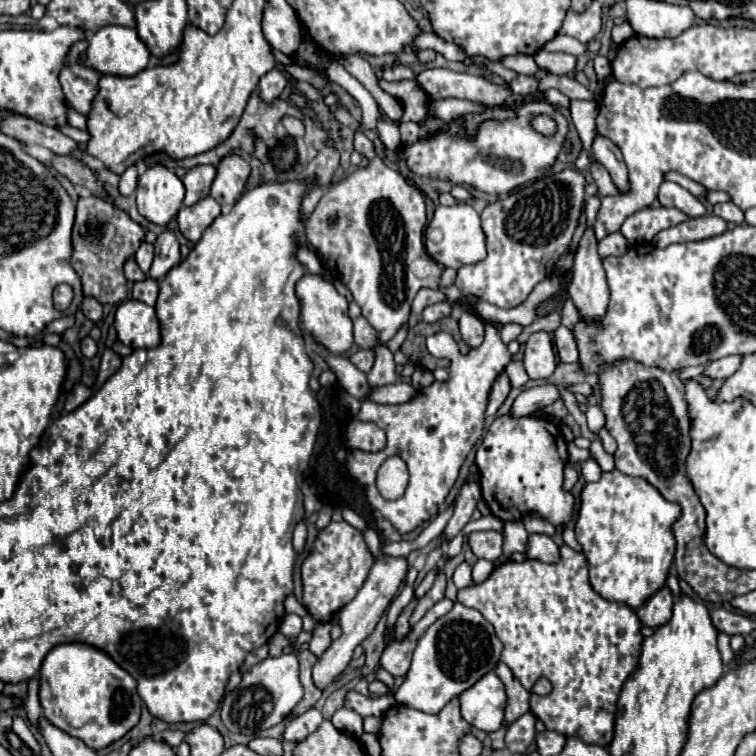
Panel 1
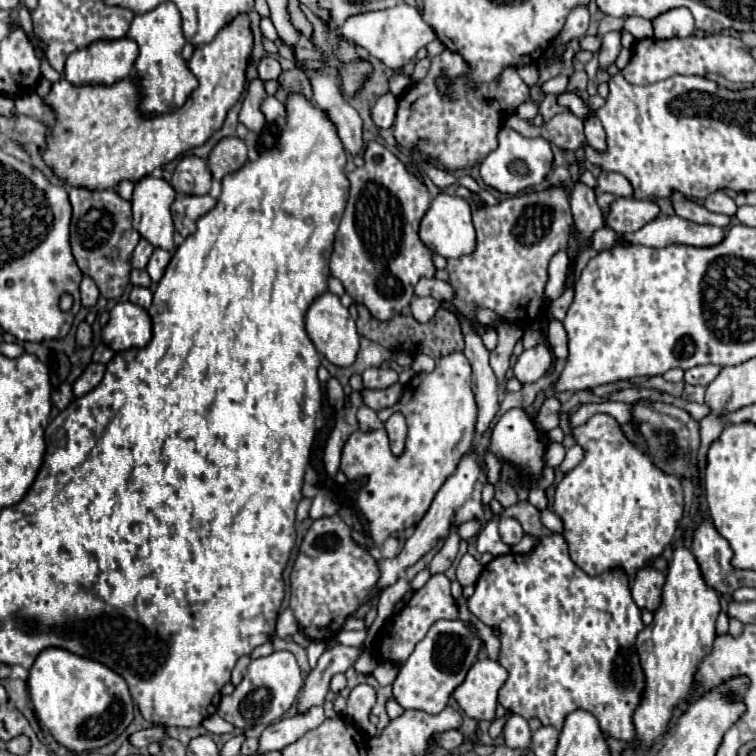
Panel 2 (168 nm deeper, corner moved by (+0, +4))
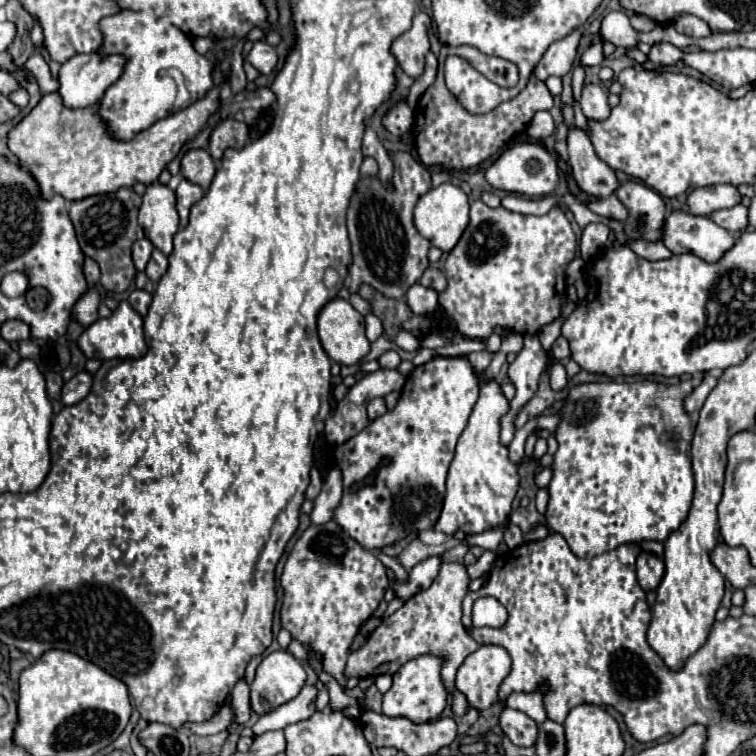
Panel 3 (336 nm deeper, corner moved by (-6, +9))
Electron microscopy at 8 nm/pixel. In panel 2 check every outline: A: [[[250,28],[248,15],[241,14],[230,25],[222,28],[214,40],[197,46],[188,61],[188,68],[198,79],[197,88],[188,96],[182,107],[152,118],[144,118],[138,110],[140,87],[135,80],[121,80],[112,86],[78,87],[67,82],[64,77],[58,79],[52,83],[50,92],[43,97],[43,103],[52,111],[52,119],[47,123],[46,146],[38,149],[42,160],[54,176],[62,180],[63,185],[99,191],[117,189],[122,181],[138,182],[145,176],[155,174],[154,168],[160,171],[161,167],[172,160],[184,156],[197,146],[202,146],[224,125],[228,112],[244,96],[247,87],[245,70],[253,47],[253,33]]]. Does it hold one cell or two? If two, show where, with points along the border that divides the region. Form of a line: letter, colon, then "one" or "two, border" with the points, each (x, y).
A: one

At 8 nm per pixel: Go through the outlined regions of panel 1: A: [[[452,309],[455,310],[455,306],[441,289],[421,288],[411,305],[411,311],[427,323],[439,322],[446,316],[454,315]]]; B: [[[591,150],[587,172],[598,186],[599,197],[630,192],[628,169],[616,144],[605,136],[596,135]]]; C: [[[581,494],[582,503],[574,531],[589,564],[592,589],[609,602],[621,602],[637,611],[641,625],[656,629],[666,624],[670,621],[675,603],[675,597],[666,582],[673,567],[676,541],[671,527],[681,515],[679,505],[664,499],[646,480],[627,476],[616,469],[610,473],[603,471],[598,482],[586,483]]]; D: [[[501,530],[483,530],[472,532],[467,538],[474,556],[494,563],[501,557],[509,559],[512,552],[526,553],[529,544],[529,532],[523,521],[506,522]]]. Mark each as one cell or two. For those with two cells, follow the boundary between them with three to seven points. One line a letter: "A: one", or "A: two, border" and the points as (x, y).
A: two, border (446, 299), (429, 305), (421, 313), (421, 316)
B: two, border (591, 157), (605, 167), (618, 192)
C: two, border (665, 586), (660, 587), (637, 611)
D: two, border (503, 529), (504, 543), (503, 556)

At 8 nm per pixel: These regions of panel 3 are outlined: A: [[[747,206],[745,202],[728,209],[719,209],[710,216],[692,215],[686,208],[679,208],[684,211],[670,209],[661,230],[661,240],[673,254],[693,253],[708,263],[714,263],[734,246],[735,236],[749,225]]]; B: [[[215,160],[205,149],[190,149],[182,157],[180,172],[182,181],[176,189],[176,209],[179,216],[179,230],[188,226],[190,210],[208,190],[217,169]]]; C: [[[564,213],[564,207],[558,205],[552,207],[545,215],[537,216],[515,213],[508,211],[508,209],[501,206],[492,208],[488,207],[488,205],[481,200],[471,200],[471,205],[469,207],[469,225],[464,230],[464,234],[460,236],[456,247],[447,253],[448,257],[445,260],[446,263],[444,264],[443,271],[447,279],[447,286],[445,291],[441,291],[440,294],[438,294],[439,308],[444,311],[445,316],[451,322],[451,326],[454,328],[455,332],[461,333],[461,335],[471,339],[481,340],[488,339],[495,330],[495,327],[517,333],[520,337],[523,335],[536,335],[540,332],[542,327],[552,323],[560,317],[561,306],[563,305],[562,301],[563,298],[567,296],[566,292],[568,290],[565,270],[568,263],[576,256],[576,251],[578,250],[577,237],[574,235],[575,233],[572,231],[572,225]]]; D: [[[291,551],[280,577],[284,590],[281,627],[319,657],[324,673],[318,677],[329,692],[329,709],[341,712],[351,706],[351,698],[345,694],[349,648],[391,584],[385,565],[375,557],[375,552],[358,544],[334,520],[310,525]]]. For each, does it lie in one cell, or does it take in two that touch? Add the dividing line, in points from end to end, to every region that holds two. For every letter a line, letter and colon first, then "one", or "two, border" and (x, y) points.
A: two, border (709, 216), (718, 225), (735, 235)
B: two, border (183, 178), (198, 184), (205, 191)
C: one
D: two, border (323, 671), (325, 670), (344, 688)

